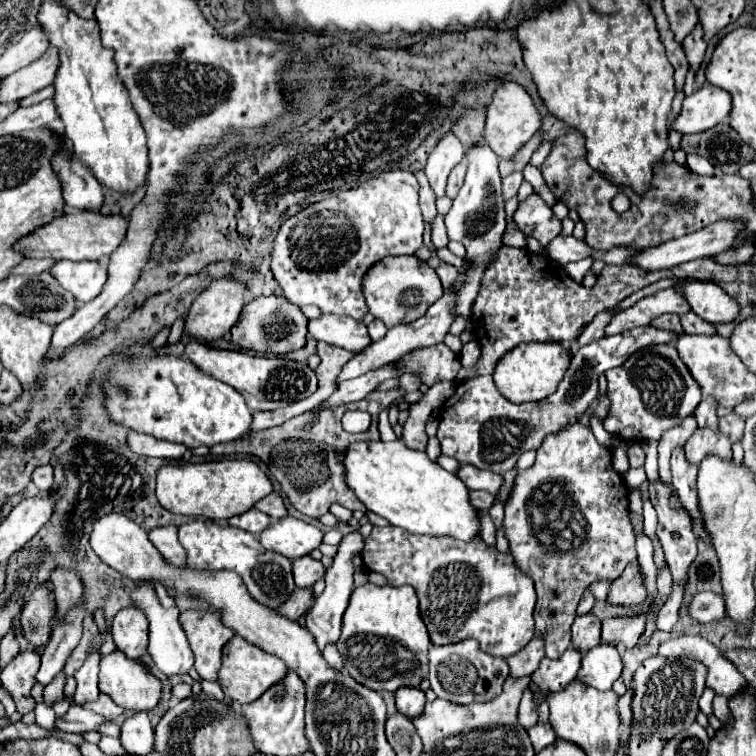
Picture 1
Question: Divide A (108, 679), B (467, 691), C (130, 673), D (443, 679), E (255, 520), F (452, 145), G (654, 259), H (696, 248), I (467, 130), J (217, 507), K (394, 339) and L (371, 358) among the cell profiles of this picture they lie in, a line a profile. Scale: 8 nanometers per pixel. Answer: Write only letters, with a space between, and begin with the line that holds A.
A C
B D
E
F
G H
I
J
K L

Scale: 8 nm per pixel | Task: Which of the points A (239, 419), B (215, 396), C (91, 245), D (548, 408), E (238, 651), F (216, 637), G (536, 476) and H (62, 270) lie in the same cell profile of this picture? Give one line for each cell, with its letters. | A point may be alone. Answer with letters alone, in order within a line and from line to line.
A B
C
D
E
F
G
H

